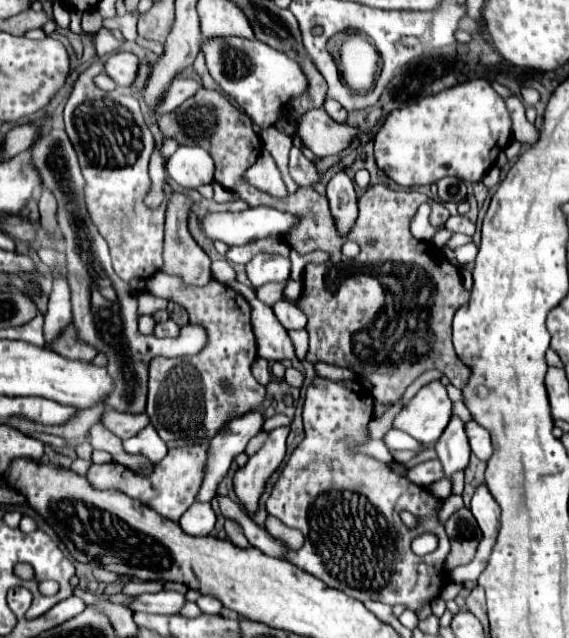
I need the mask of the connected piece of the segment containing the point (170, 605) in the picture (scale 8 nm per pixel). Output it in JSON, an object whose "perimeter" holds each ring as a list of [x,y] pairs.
{"perimeter":[[[159,592],[159,594],[141,594],[129,606],[131,610],[143,610],[151,614],[179,614],[185,606],[185,594],[179,592]]]}

